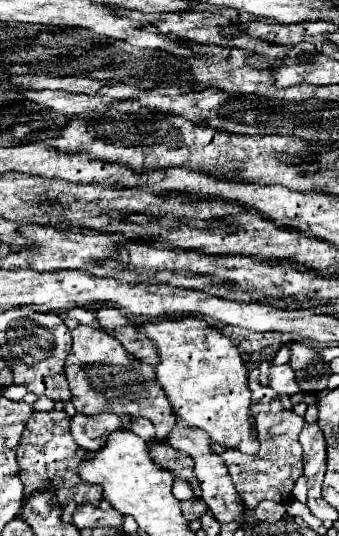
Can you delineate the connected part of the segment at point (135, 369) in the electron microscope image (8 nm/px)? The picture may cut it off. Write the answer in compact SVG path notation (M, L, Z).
M79 325L71 331L71 335L73 349L67 355L65 375L73 393L71 403L75 405L77 413L99 415L107 411L115 415L145 417L155 425L159 439L167 437L175 427L177 417L171 409L171 403L167 401L167 395L163 393L163 389L159 389L155 381L155 367L129 355L123 345L105 331Z

